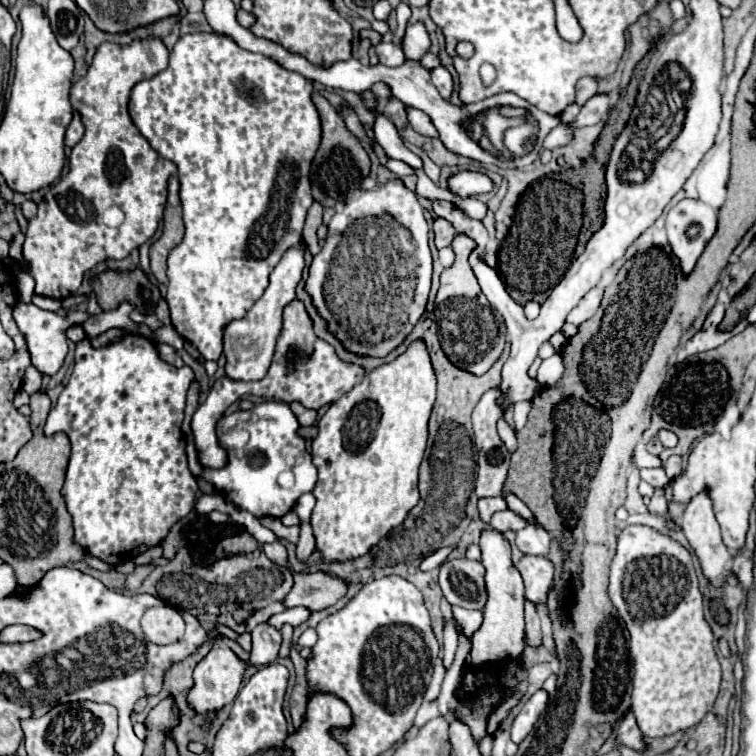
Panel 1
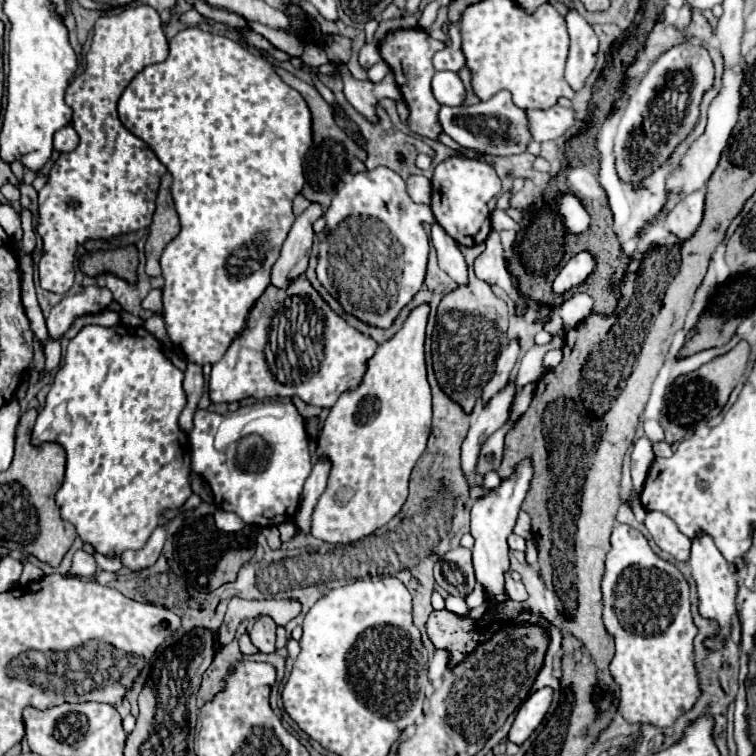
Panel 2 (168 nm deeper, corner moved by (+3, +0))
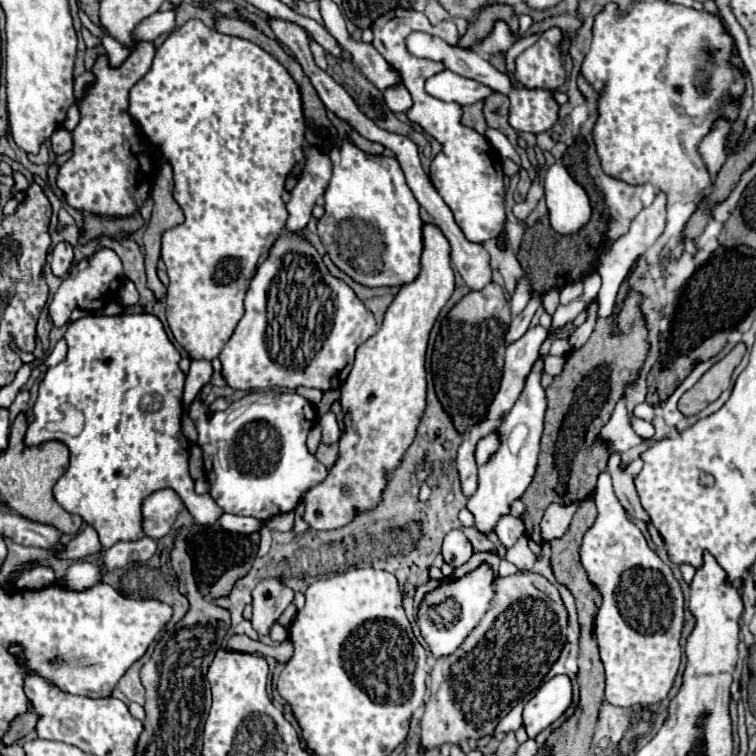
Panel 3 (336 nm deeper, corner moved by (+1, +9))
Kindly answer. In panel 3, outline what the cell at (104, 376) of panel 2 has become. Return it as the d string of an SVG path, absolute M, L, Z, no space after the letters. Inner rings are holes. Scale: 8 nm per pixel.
M123 313L115 317L89 315L75 323L69 323L65 339L69 345L69 353L65 361L55 367L49 367L43 381L39 383L39 395L33 405L33 421L27 425L25 433L25 447L37 446L50 440L61 441L69 447L69 467L57 481L57 487L53 487L57 503L65 511L81 515L83 521L99 533L103 549L113 547L117 541L141 539L141 503L151 493L165 487L175 489L185 507L201 525L217 523L223 515L223 509L215 503L211 495L197 495L193 491L193 479L187 471L189 443L181 433L181 401L185 375L179 369L181 355L169 341L163 323L151 313ZM143 395L159 395L161 407L157 411L143 411ZM63 403L69 403L71 407L83 413L85 423L81 433L75 437L65 435L61 431L47 431L47 423L63 419L63 413L59 411Z

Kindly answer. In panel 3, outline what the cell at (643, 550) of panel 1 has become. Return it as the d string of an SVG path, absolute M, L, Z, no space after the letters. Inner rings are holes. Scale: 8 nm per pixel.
M601 471L597 479L597 517L591 529L585 533L579 557L589 575L589 581L603 597L603 605L597 613L595 633L601 649L601 661L605 665L605 699L611 705L651 705L667 697L673 679L681 663L681 629L683 629L683 593L679 581L673 577L667 563L663 563L655 551L649 549L643 533L629 521L625 509L617 501L611 485L611 475Z

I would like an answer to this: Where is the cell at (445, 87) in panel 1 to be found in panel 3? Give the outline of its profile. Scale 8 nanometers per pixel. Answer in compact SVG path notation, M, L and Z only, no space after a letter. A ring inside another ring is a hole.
M453 71L433 75L427 81L425 91L435 99L453 101L459 105L471 105L471 103L483 101L493 93L491 87L481 85L479 81L469 81L465 77L457 77L457 73L453 73Z

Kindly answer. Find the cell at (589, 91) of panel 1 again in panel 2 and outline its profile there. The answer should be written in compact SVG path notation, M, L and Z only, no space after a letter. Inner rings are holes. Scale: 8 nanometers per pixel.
M567 6L565 24L567 24L569 38L571 38L565 80L575 92L579 92L579 90L583 90L585 80L589 78L589 74L595 68L599 38L595 34L593 26L577 12L575 6Z

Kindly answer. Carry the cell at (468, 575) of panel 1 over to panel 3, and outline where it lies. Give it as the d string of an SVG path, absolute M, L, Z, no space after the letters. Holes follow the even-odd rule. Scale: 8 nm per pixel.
M455 529L455 531L449 531L445 541L443 541L443 559L451 565L451 567L457 567L457 565L463 565L473 553L473 547L469 543L469 539L463 535L461 529Z

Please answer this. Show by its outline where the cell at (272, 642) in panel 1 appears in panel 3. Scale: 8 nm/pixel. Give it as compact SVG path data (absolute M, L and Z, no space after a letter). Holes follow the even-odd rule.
M277 577L263 579L253 589L253 627L259 635L267 635L271 625L279 619L279 615L293 601L293 589L283 585Z

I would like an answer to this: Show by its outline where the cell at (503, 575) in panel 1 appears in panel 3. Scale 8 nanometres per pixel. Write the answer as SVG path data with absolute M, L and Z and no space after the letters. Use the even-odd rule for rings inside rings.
M539 357L533 363L533 369L527 375L519 399L493 431L499 439L499 449L489 457L487 463L479 467L479 489L473 497L469 497L467 509L473 513L475 527L481 533L493 531L497 517L501 517L501 513L509 513L509 503L519 499L533 479L537 467L537 455L539 455L539 439L543 433L543 417L547 407L545 389L541 387L541 375L543 375L543 357Z

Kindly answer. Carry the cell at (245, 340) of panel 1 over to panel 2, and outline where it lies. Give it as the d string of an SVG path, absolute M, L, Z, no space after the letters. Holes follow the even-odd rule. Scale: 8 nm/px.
M311 204L301 216L297 216L287 240L283 242L281 256L271 270L271 284L275 288L287 290L295 278L305 274L311 254L311 244L315 238L311 226L319 216L321 216L319 204Z

